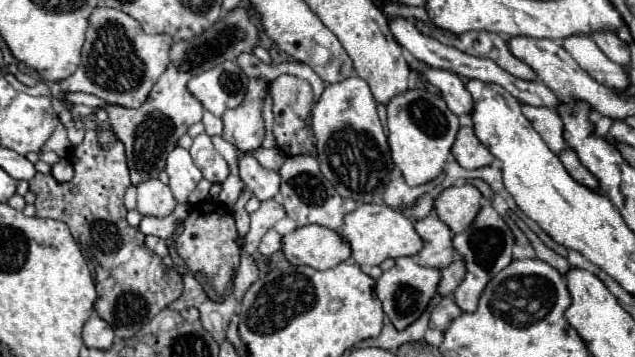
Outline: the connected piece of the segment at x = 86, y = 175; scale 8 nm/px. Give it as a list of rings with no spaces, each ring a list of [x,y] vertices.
[[[86,130],[84,140],[72,152],[72,168],[74,178],[70,182],[56,182],[48,174],[36,174],[30,184],[30,192],[36,194],[36,216],[38,218],[54,218],[68,224],[72,236],[76,238],[84,250],[92,252],[94,258],[102,258],[102,270],[110,272],[112,266],[104,266],[110,262],[122,244],[126,242],[144,242],[144,234],[126,222],[126,208],[124,208],[124,192],[130,186],[130,172],[126,164],[124,146],[116,140],[110,148],[102,148],[98,142],[96,130]]]

